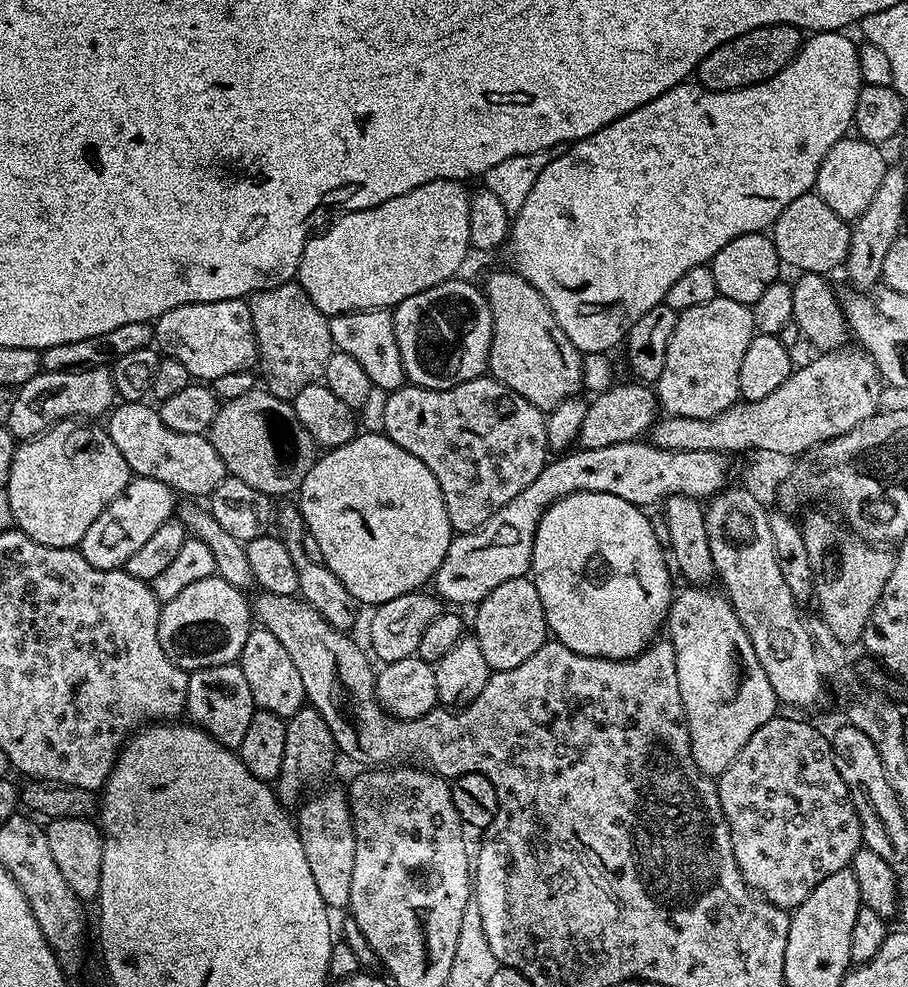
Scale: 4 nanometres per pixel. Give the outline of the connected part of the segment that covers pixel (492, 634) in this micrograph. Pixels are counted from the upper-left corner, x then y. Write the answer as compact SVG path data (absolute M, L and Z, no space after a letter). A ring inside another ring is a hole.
M528 576L510 578L510 582L502 582L502 586L490 590L490 594L475 605L474 612L474 635L492 672L505 672L514 670L514 666L522 666L522 662L526 662L526 658L530 658L530 654L549 639L542 598L538 598L538 590Z

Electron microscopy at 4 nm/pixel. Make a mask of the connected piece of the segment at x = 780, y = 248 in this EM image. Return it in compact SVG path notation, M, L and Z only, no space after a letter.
M815 191L802 194L802 198L794 198L782 214L772 223L770 229L772 244L780 255L781 265L797 268L797 273L818 272L832 274L836 267L843 265L848 259L852 230L849 221L842 219Z

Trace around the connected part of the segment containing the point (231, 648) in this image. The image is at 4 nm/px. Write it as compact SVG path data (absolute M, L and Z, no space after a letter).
M220 575L190 582L178 598L163 601L158 618L158 640L166 658L191 674L209 668L239 661L242 646L254 627L250 600L241 589L230 586Z

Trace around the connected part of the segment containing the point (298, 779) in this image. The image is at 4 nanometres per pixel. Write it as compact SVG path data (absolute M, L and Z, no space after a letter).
M305 706L298 709L293 716L287 717L286 754L282 757L280 777L274 782L274 791L280 797L281 804L299 805L309 791L307 788L318 783L335 766L336 756L338 757L338 749L334 742L334 734L330 734L326 718L322 718L322 714L318 714L316 708Z

